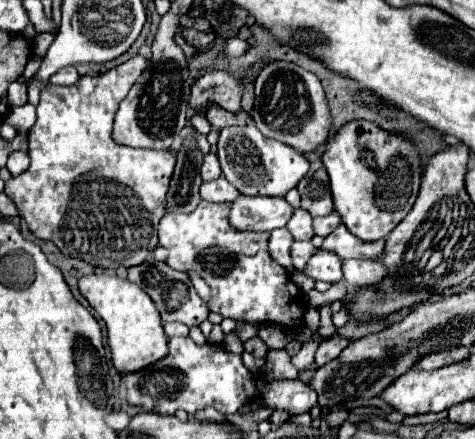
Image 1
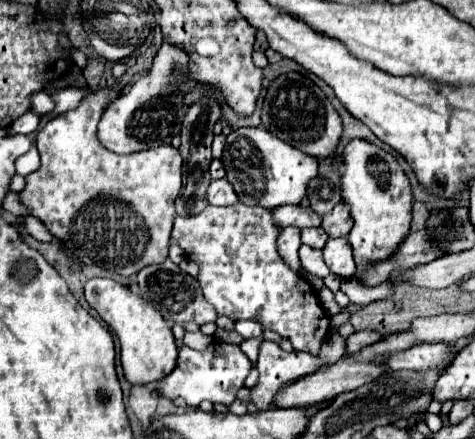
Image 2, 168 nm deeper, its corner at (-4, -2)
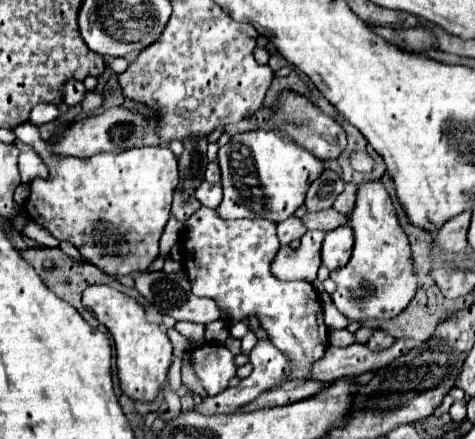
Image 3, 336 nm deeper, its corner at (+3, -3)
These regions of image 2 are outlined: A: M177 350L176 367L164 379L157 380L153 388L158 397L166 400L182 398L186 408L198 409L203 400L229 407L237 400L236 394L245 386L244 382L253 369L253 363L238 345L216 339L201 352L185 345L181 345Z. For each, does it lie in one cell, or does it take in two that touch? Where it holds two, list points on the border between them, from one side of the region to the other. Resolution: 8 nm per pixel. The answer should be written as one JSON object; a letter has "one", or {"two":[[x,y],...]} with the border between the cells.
{"A":"one"}

